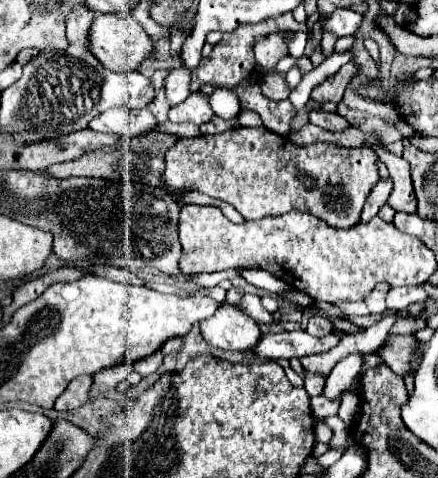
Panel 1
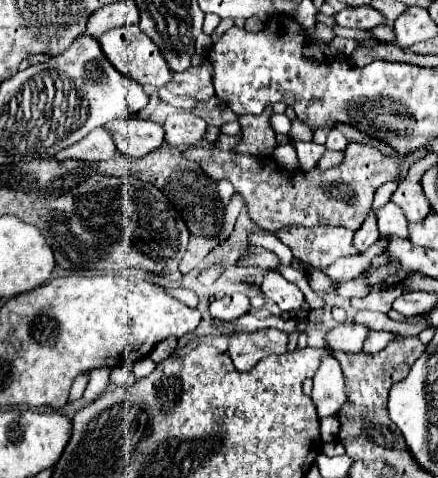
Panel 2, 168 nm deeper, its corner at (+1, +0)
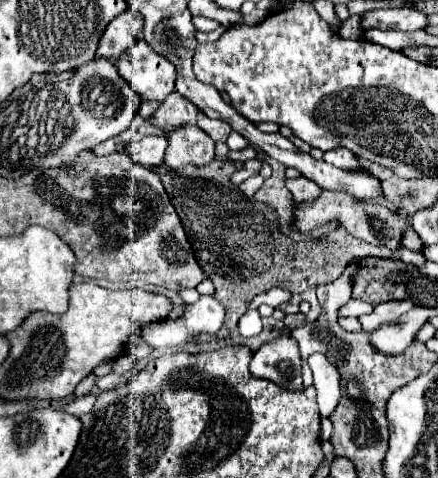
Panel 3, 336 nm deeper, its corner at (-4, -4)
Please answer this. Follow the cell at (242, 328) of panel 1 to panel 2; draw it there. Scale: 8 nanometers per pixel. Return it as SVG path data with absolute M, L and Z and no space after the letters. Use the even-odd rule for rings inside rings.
M262 329L256 333L232 335L228 353L240 371L250 371L266 355L284 355L288 349L288 335L276 329Z

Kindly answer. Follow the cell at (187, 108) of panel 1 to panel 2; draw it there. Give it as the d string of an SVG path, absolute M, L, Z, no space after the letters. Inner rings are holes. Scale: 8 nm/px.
M178 113L168 115L164 123L164 141L172 147L190 147L198 145L206 133L206 121L194 113Z

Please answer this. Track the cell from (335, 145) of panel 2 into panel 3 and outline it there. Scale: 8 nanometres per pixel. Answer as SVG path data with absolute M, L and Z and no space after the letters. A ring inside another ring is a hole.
M337 147L337 149L333 149L333 151L325 151L323 159L325 159L327 163L339 167L339 169L349 169L349 167L359 165L357 157L355 157L349 149L345 149L345 147Z

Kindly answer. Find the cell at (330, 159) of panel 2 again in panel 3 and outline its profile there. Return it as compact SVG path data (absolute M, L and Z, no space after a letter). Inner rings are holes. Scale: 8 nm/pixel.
M304 176L287 179L286 187L290 190L297 202L314 201L322 193L322 189L315 182Z

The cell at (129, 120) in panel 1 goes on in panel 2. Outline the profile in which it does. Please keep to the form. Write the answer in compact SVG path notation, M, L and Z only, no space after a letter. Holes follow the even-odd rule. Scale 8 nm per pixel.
M136 117L128 121L112 121L106 129L114 135L118 151L128 157L144 157L156 151L164 141L162 125Z

